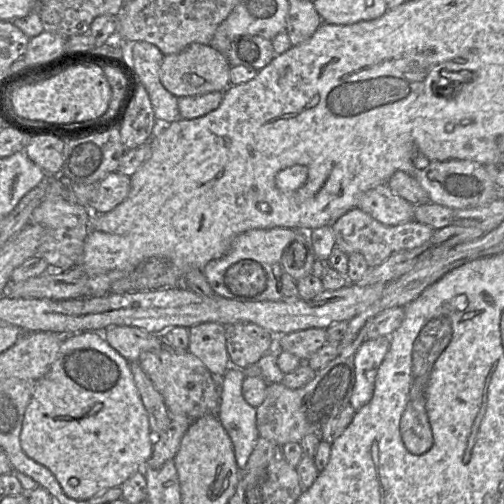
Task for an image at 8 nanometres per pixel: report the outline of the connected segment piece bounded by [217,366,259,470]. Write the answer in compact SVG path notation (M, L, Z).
M230 366L223 378L218 378L221 382L221 399L217 418L233 443L240 470L245 469L259 438L256 408L249 405L242 394L245 376L242 369Z

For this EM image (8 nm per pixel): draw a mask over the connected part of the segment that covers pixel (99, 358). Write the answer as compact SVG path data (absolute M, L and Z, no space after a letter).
M79 332L66 336L48 372L33 383L33 394L26 408L20 433L20 444L24 453L37 463L47 467L54 474L68 497L75 500L87 500L110 488L121 487L134 473L142 471L152 455L154 439L147 411L130 369L130 363L113 349L99 332Z

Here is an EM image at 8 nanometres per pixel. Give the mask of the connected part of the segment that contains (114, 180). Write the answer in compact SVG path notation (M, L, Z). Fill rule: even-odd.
M118 172L108 174L98 182L97 193L89 204L89 210L92 214L104 214L111 211L127 198L130 187L129 176Z

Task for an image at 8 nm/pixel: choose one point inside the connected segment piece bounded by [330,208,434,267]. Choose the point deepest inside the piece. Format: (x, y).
(356, 231)

